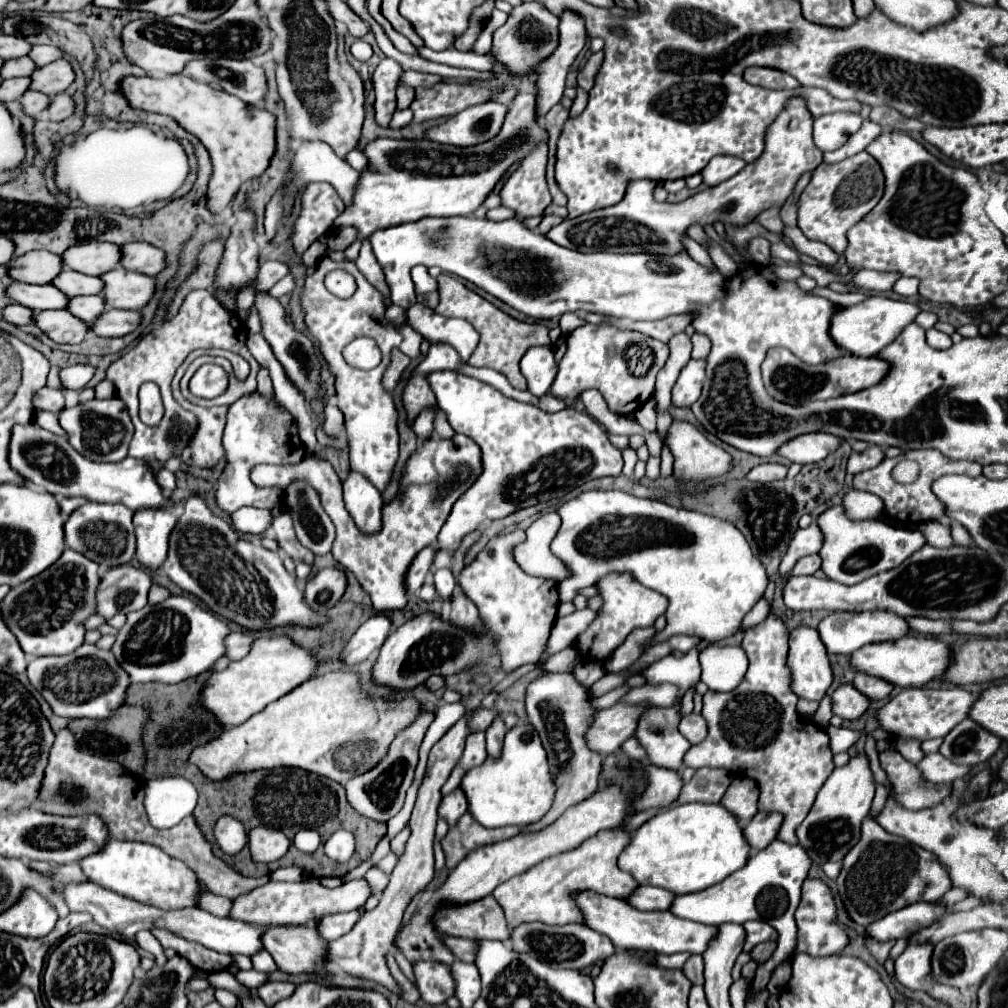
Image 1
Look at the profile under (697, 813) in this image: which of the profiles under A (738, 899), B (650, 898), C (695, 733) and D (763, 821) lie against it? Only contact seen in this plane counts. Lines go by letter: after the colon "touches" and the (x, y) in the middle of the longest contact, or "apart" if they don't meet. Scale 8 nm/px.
A: touches (718, 882)
B: touches (658, 887)
C: apart
D: touches (744, 838)

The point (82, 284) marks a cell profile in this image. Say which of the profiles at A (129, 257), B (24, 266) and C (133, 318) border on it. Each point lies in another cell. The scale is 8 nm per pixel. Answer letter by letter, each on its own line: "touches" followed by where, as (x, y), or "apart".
A: apart
B: touches (57, 275)
C: apart

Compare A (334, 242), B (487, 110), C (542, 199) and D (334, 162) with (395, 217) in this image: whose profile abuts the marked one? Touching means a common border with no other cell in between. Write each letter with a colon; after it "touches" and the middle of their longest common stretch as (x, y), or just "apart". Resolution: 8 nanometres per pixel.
A: touches (352, 227)
B: touches (471, 145)
C: touches (527, 153)
D: touches (353, 191)

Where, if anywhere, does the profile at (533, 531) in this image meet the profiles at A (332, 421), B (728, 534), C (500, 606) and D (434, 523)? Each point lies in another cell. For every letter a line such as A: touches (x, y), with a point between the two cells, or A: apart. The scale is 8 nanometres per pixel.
A: apart
B: touches (554, 553)
C: touches (524, 570)
D: apart

